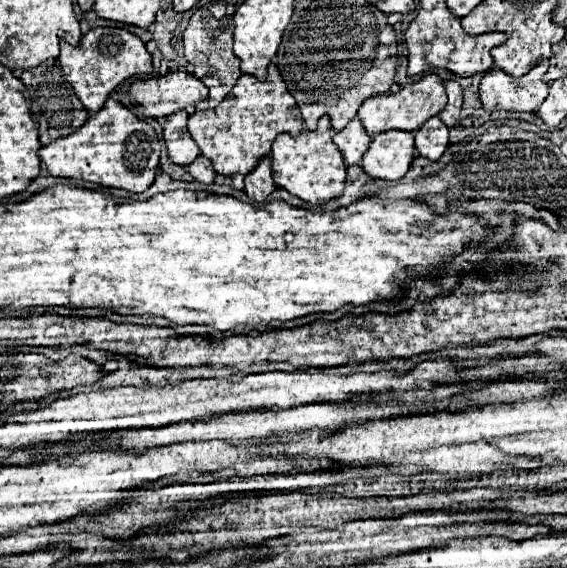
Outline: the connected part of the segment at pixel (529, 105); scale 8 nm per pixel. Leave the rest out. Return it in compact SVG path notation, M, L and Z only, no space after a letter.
M542 61L518 79L506 75L504 71L490 69L480 81L482 105L490 111L538 111L548 95L548 83L544 83L542 79L546 69L548 61Z

